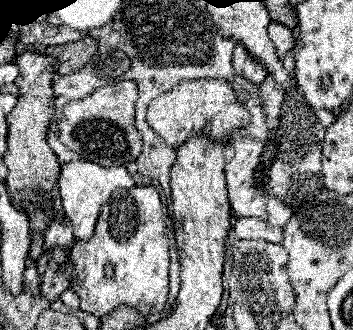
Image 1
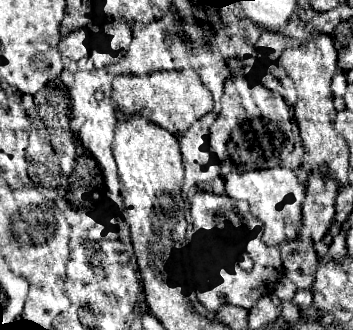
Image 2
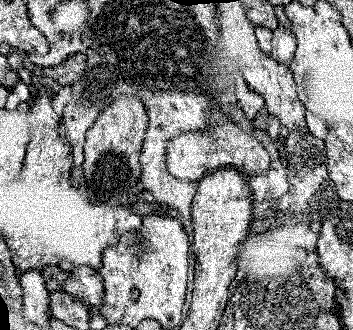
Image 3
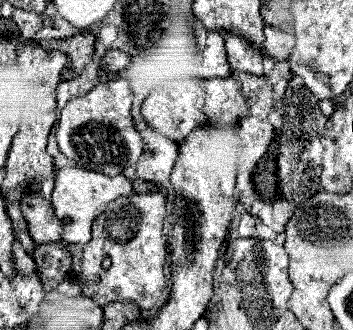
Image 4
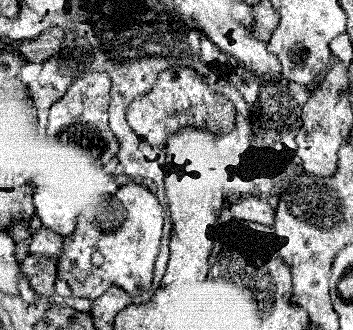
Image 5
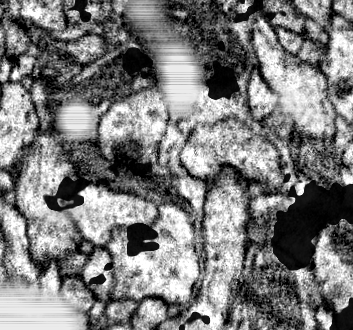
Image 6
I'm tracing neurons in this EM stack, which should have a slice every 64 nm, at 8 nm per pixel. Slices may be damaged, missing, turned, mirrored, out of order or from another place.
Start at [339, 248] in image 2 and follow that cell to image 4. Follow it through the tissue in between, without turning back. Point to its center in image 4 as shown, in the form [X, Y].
[24, 263]

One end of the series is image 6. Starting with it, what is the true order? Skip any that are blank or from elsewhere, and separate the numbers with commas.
6, 3, 5, 1, 4, 2

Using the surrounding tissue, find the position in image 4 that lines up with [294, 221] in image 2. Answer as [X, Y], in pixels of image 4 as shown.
[58, 221]

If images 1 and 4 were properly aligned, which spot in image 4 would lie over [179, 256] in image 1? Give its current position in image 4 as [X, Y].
[179, 253]

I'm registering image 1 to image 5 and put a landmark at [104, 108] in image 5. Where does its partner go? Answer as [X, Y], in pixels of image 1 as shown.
[131, 111]

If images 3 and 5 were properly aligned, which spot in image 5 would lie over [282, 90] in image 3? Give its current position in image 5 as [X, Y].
[262, 59]

